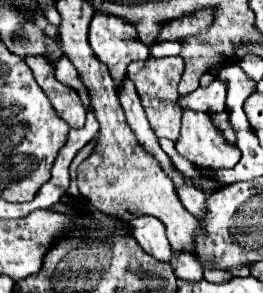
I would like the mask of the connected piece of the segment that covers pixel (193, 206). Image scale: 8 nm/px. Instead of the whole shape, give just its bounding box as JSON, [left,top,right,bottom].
[176,183,206,219]

